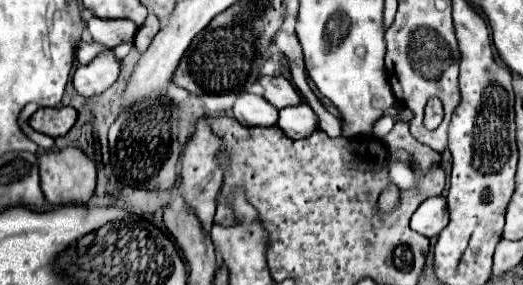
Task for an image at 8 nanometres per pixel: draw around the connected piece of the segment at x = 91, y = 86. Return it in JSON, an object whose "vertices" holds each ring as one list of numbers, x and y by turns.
{"vertices":[[102,52,102,56,96,56,90,64,76,68,72,76,72,84,80,96,90,98,108,90,116,82,118,70,120,70,120,62,114,60,114,54]]}

